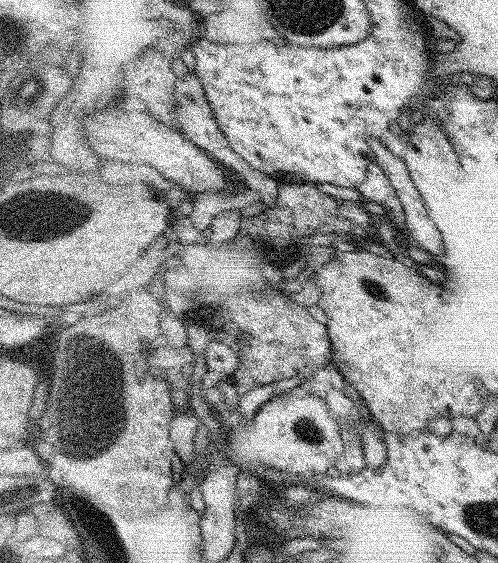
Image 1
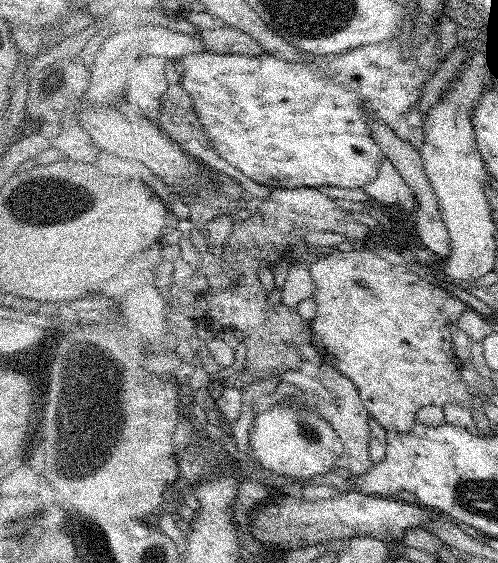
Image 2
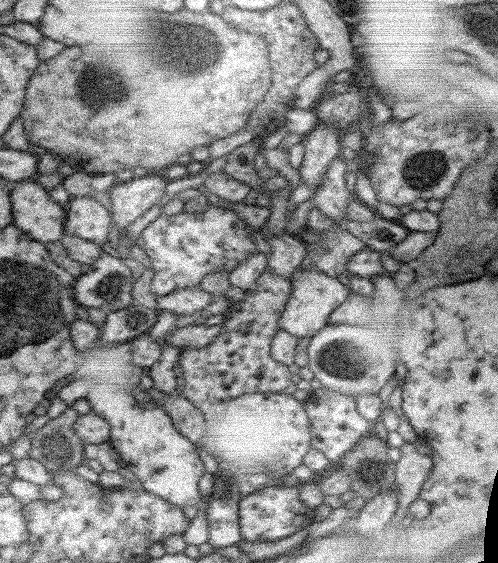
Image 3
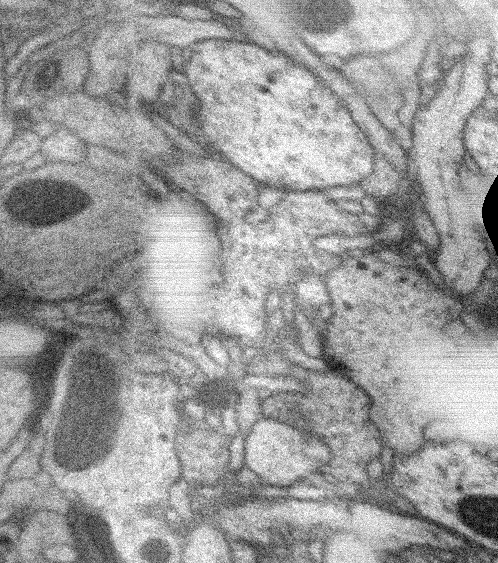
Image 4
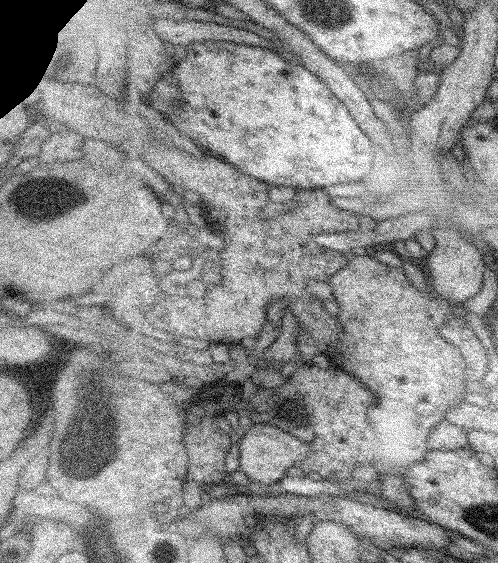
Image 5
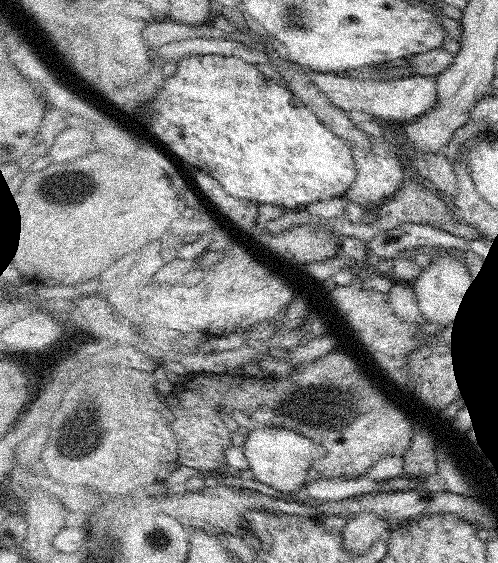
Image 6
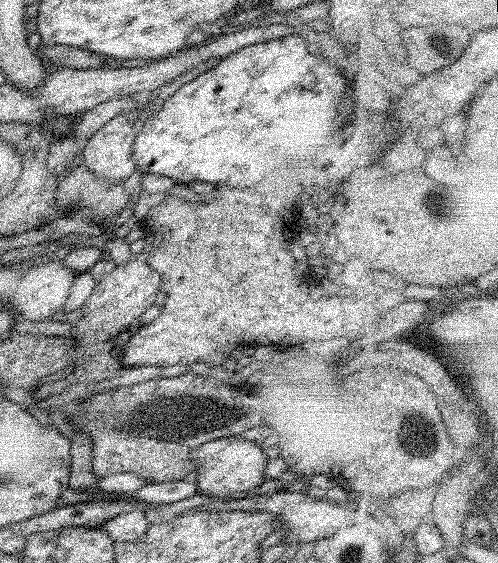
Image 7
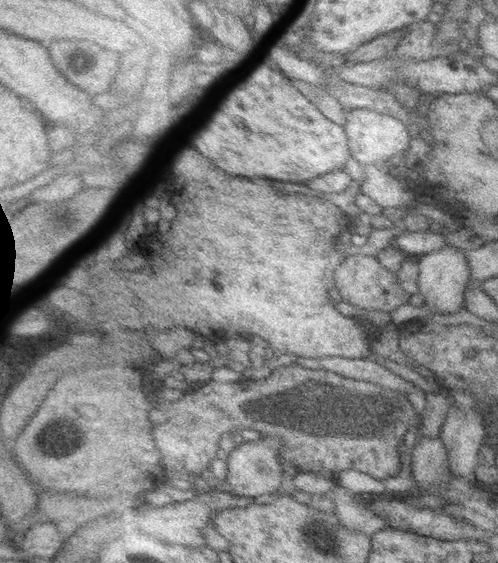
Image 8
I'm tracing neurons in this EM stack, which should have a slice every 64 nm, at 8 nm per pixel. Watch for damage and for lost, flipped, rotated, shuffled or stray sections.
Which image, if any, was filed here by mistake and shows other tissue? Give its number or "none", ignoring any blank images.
3

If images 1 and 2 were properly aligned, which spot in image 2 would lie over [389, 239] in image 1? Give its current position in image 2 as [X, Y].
[392, 240]

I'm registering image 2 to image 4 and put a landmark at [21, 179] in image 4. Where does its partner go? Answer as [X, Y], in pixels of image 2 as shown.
[29, 178]

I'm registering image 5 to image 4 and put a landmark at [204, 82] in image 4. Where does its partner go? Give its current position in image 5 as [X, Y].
[201, 83]

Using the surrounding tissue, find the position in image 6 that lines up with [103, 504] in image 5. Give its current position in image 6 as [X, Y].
[98, 485]

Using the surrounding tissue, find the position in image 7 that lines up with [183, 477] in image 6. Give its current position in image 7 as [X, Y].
[326, 487]

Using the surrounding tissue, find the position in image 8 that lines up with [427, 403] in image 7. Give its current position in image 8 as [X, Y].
[51, 401]

